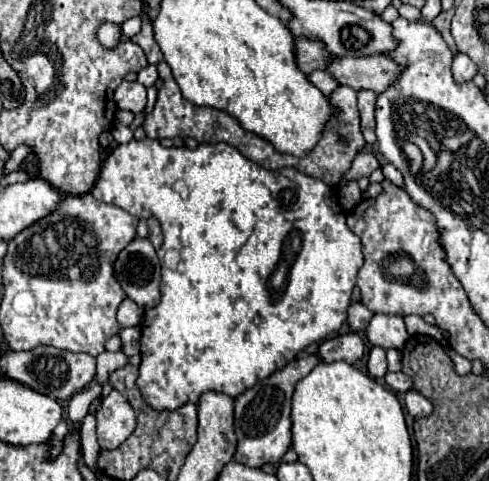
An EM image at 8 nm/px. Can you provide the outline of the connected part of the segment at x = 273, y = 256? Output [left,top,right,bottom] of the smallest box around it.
[91,138,363,410]

